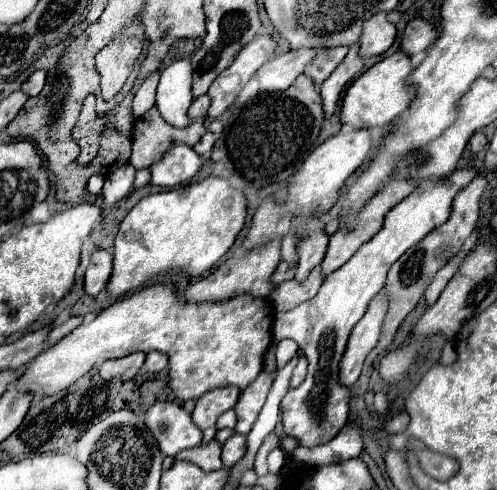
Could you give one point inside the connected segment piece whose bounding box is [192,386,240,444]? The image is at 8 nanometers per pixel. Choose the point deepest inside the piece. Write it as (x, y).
(208, 408)

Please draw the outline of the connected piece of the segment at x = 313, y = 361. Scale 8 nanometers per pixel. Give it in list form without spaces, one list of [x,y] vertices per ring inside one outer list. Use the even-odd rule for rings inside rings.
[[[456,170],[452,176],[444,180],[426,180],[420,182],[418,188],[406,196],[392,212],[388,212],[388,220],[378,234],[374,234],[344,266],[332,272],[322,284],[316,298],[296,306],[290,312],[282,312],[274,316],[272,322],[272,341],[279,342],[284,338],[292,338],[304,350],[308,358],[308,376],[306,380],[288,392],[282,400],[282,422],[284,432],[300,442],[304,448],[314,448],[330,442],[338,428],[342,428],[348,420],[348,402],[350,388],[342,386],[338,380],[340,360],[346,350],[348,336],[356,322],[364,316],[370,300],[376,292],[382,290],[386,282],[386,274],[390,266],[414,244],[418,244],[428,232],[436,226],[444,224],[452,210],[454,196],[466,188],[474,180],[474,170]]]

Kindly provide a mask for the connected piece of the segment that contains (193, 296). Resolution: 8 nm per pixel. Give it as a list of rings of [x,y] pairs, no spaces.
[[[272,244],[272,248],[264,248],[264,252],[248,252],[242,258],[230,258],[222,266],[216,268],[210,276],[198,280],[184,292],[186,302],[226,302],[230,298],[252,294],[254,298],[268,298],[272,292],[270,276],[280,262],[280,244]]]

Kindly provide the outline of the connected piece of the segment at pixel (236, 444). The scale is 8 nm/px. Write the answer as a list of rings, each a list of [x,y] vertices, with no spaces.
[[[234,434],[226,440],[226,444],[222,446],[222,462],[226,468],[232,468],[232,464],[236,464],[246,452],[246,438],[240,434]]]

